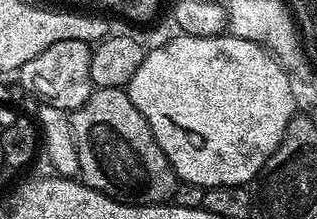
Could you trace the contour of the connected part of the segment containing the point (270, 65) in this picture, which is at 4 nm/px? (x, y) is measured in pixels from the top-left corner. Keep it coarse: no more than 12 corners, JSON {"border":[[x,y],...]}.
{"border":[[178,33],[127,87],[181,182],[252,183],[295,116],[264,45]]}

